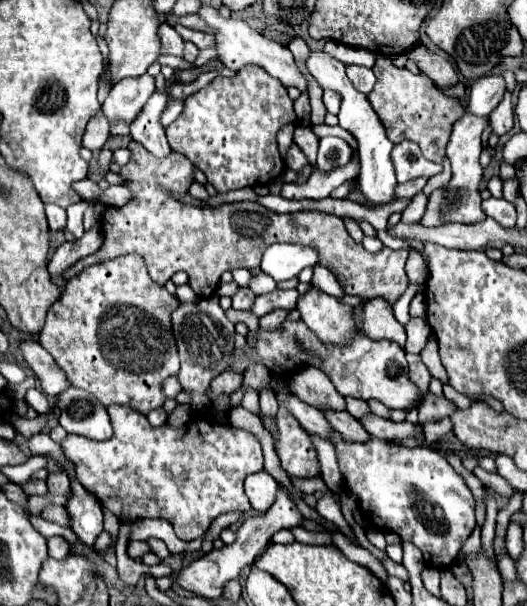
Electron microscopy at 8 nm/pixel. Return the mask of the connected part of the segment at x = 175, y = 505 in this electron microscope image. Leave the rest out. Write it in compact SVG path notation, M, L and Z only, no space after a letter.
M110 406L108 414L114 428L110 440L94 442L82 436L68 434L60 442L60 448L64 460L74 464L76 480L88 492L92 492L100 500L100 504L108 508L118 520L162 518L174 526L174 532L180 540L190 542L202 536L216 516L226 512L246 514L252 508L248 496L244 494L244 478L264 468L262 448L254 434L228 424L228 414L210 414L210 410L206 410L202 412L202 416L208 414L210 422L214 424L204 424L204 418L192 418L186 426L180 428L172 428L168 424L152 428L146 416L130 410L128 406Z

